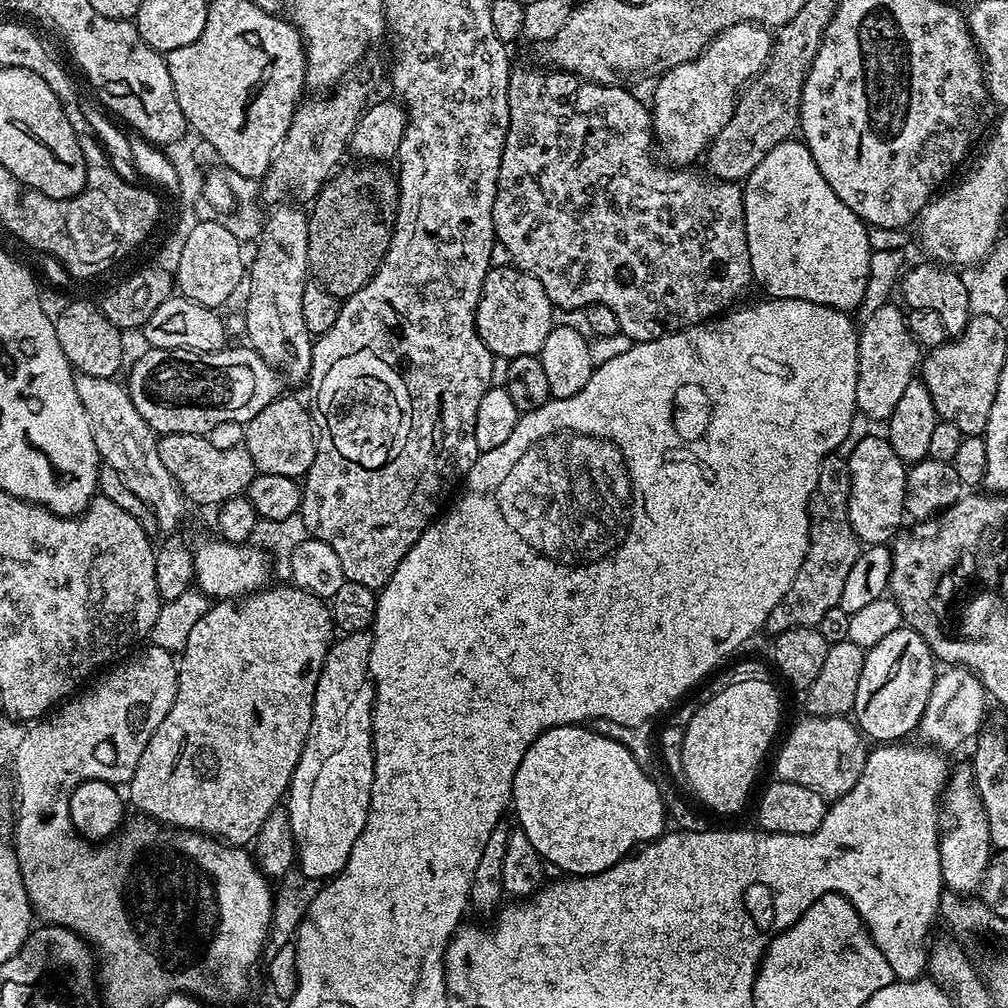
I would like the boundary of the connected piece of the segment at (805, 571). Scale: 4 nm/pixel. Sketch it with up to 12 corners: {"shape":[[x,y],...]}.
{"shape":[[826,457],[806,558],[767,631],[814,628],[837,607],[862,545],[850,466]]}

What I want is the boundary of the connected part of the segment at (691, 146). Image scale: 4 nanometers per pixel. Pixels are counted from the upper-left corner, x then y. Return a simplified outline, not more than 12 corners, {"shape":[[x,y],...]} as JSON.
{"shape":[[730,26],[655,81],[653,133],[691,165],[768,65],[773,33]]}

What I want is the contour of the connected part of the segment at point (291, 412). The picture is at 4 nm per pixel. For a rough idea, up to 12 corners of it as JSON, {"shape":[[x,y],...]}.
{"shape":[[281,394],[243,425],[257,473],[308,475],[313,413]]}

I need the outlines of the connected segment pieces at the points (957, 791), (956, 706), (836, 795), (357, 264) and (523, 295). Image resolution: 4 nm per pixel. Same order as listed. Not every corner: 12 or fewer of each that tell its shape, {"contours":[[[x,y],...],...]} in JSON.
{"contours":[[[971,767],[942,797],[945,889],[972,894],[994,855]],[[945,667],[919,739],[951,754],[985,727],[990,697],[970,669]],[[806,716],[788,734],[777,779],[837,800],[868,753],[855,723]],[[341,167],[310,204],[308,270],[358,294],[392,241],[397,177]],[[489,268],[476,329],[493,357],[539,357],[554,305],[521,268]]]}

